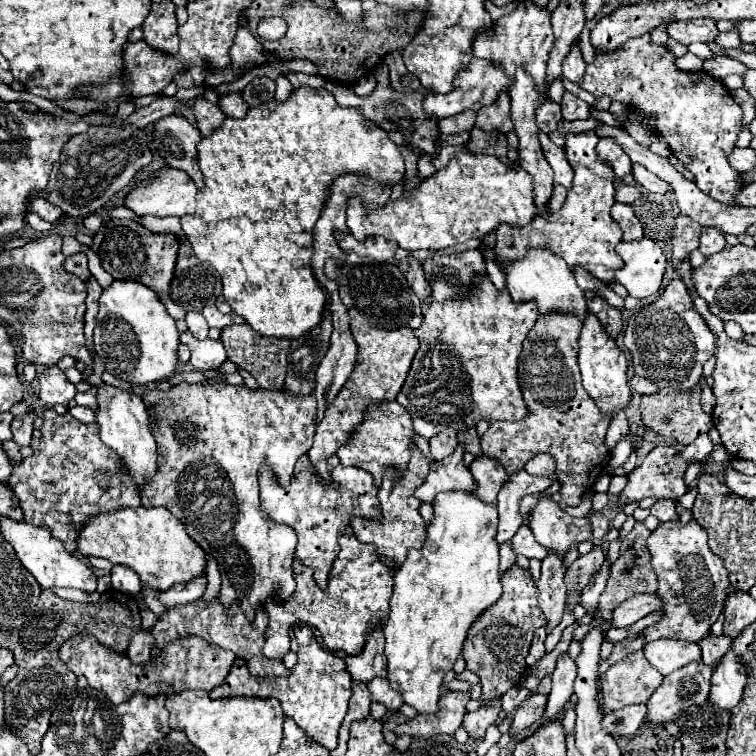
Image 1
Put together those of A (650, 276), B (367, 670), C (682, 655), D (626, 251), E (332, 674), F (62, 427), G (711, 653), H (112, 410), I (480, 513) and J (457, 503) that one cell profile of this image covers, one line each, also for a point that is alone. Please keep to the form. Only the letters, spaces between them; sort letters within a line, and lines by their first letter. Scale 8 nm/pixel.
A D
B
C
E
F
G
H
I J

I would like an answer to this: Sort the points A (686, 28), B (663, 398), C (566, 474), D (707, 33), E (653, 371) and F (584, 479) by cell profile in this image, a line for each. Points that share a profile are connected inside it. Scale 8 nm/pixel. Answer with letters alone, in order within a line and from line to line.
A D
B
C F
E

